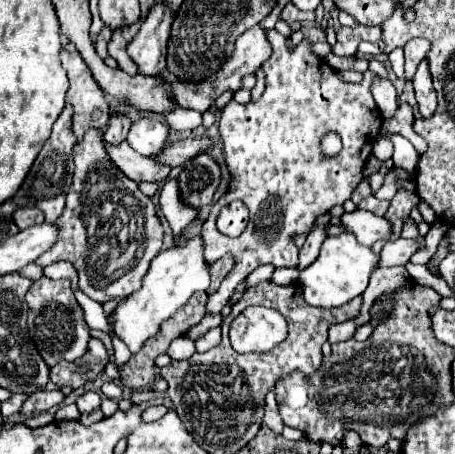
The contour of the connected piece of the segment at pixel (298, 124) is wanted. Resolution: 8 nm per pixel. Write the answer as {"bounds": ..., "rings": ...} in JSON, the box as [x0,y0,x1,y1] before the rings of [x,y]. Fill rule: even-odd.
{"bounds":[202,29,382,313],"rings":[[[274,29],[266,31],[266,37],[272,45],[270,59],[262,63],[262,67],[266,67],[266,91],[262,93],[260,99],[250,101],[246,105],[230,101],[222,109],[222,117],[220,117],[220,137],[224,143],[224,155],[230,173],[234,173],[234,179],[230,181],[230,191],[212,205],[210,217],[202,225],[202,239],[206,243],[206,259],[208,257],[216,259],[226,253],[232,253],[236,265],[226,275],[220,289],[214,295],[210,295],[206,305],[208,313],[218,313],[228,303],[238,283],[244,281],[258,265],[272,265],[272,267],[298,265],[298,247],[294,245],[294,237],[308,233],[320,215],[328,213],[334,205],[342,205],[346,199],[350,199],[352,191],[364,177],[362,169],[372,153],[372,151],[364,151],[364,147],[374,145],[382,127],[382,117],[370,95],[370,85],[372,79],[376,77],[372,71],[364,73],[364,83],[360,85],[344,83],[324,59],[310,53],[310,41],[304,39],[302,45],[298,45],[294,51],[288,51],[286,47],[288,39],[282,37],[278,31]],[[330,131],[338,133],[342,139],[342,149],[334,157],[326,157],[320,149],[322,137]],[[234,199],[242,201],[248,207],[250,223],[240,237],[230,239],[224,237],[217,229],[216,220],[218,211]]]}

